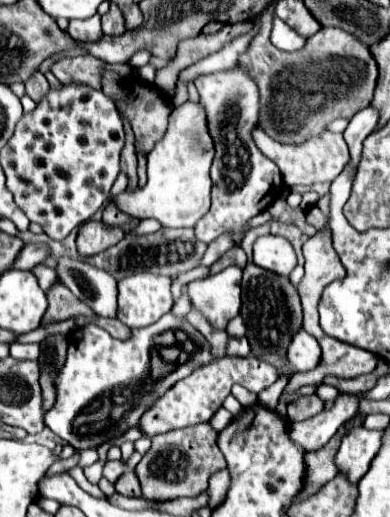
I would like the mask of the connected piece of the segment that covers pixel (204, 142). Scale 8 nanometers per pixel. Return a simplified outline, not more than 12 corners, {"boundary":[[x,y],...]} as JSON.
{"boundary":[[185,102],[147,154],[147,184],[113,202],[191,228],[211,208],[213,142]]}

